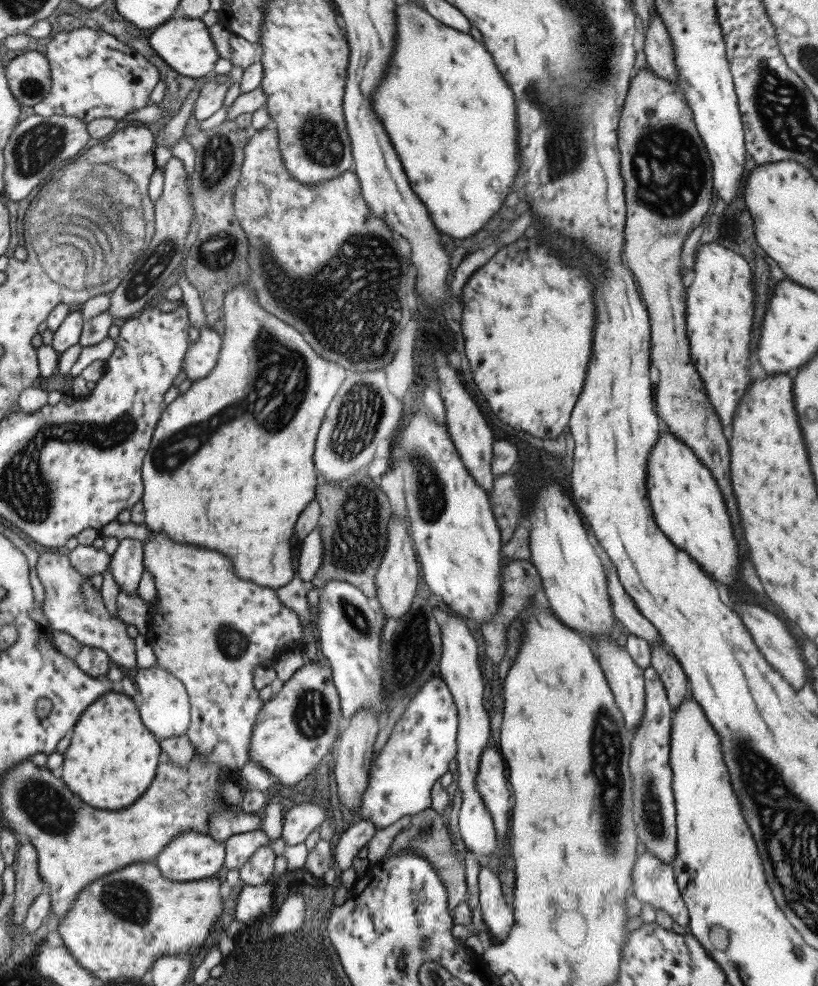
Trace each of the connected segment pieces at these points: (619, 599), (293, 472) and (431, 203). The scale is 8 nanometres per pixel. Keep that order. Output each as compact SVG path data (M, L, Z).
M610 564L608 572L608 594L615 620L622 622L622 626L626 626L632 635L643 638L650 646L657 643L662 639L657 628L638 610L633 598L622 586L613 564Z
M246 281L239 282L226 293L222 308L225 332L222 336L217 365L208 376L194 381L186 392L178 395L174 401L165 406L155 426L151 438L152 444L141 468L143 484L141 500L145 510L145 525L152 531L166 532L176 542L192 546L196 544L196 547L218 550L230 558L240 558L240 560L232 560L233 569L238 578L249 580L266 588L282 588L296 574L292 569L292 542L294 542L296 520L308 504L315 499L315 490L320 480L313 461L314 440L316 440L318 428L322 424L322 418L326 414L326 408L328 408L330 400L336 396L336 392L344 380L344 368L340 364L334 364L334 362L318 356L310 348L310 344L304 342L300 332L296 332L293 326L286 324L277 316L270 315L270 312L262 308L259 301L250 297Z
M409 1L395 8L395 23L394 50L387 62L383 81L380 81L378 88L371 94L371 106L373 106L375 114L381 120L385 132L390 137L390 142L398 153L414 195L418 195L418 199L426 205L430 218L438 231L454 239L472 238L504 206L509 190L511 187L514 188L514 182L516 182L516 176L518 176L518 170L520 170L514 93L511 91L507 80L504 80L502 73L498 70L492 55L486 50L485 43L480 43L470 33L460 32L458 29L446 26L437 18L434 18L424 7L417 6L416 3Z

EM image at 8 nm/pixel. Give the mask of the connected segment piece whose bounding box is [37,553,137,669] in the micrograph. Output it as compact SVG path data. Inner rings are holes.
M44 553L37 562L37 575L45 588L42 609L52 630L62 631L73 636L86 647L100 648L108 654L112 664L120 668L137 667L135 639L126 633L128 624L117 615L110 615L104 606L102 595L92 585L90 578L80 574L61 553Z

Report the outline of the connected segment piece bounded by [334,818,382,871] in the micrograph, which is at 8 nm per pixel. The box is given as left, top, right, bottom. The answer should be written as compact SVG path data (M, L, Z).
M360 818L358 823L342 829L341 837L334 846L334 860L338 871L352 867L352 861L359 854L359 850L367 846L377 830L382 829L375 826L373 822Z

